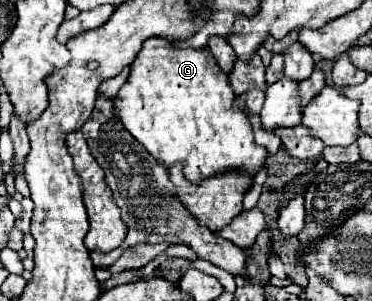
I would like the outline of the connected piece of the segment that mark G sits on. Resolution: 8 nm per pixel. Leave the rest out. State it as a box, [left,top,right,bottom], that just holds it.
[114,37,268,183]

